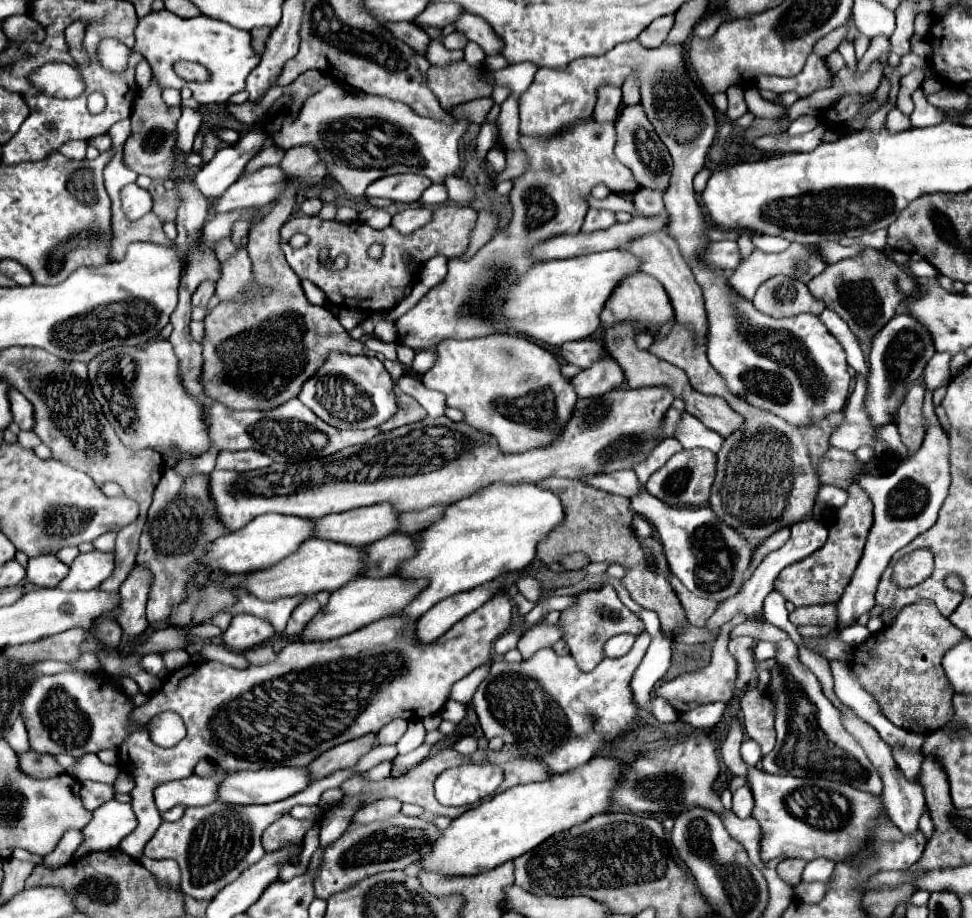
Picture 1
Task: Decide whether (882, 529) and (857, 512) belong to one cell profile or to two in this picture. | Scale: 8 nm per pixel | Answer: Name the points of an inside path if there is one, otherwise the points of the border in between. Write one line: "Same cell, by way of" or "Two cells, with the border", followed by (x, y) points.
Two cells, with the border (841, 597), (845, 588), (849, 585), (858, 563), (861, 561), (866, 539), (874, 524), (873, 503), (870, 501), (869, 495), (865, 490), (857, 483)

